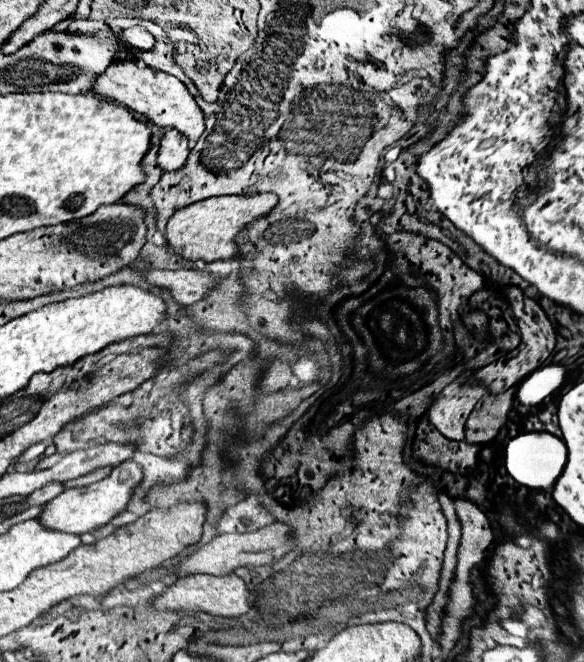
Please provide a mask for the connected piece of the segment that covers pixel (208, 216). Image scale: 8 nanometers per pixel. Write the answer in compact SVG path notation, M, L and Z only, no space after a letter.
M271 192L265 194L253 194L253 196L217 196L207 198L201 202L195 202L187 208L181 208L177 214L173 214L167 222L167 242L169 248L185 258L185 260L203 260L203 262L215 262L215 260L231 260L239 256L237 246L237 234L247 228L257 218L265 218L273 208L277 206L277 196Z

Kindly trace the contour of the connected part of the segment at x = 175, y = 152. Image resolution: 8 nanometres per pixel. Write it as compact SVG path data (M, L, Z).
M167 130L157 154L157 162L161 170L163 172L181 170L181 166L185 166L187 162L187 156L189 156L189 148L185 136L179 136L177 130Z

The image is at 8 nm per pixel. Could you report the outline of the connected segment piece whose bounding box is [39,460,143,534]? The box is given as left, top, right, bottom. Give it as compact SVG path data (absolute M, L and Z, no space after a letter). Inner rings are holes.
M125 460L123 464L117 464L107 478L89 484L85 488L69 488L63 494L59 494L55 500L45 504L45 510L39 516L39 520L47 528L61 532L71 532L71 534L95 532L97 528L105 526L115 514L125 510L133 490L139 486L141 480L143 480L143 468L135 460Z

